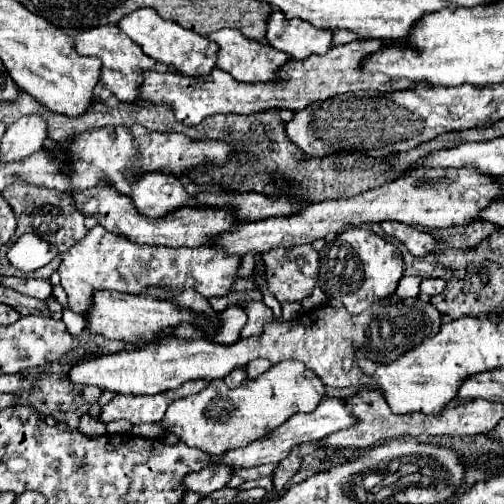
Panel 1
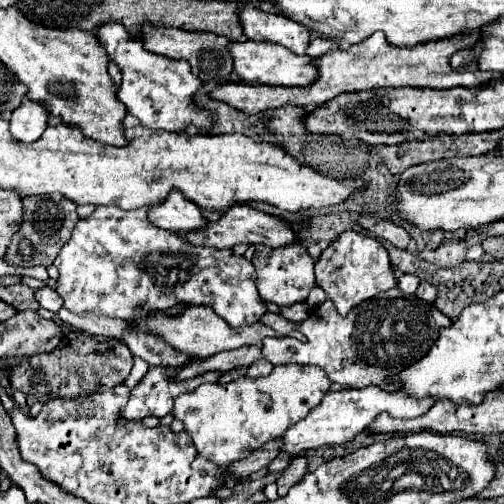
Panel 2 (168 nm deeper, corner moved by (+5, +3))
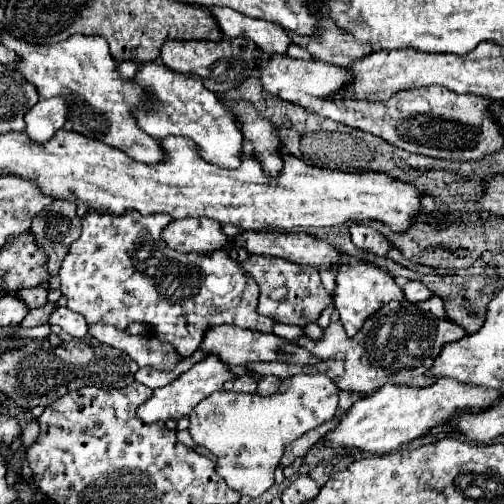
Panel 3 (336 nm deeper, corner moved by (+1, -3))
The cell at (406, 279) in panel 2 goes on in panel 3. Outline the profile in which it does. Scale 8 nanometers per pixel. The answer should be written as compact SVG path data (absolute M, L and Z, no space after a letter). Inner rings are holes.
M408 282L404 286L404 296L406 300L410 302L420 302L420 300L426 300L432 296L432 292L422 284L422 282Z

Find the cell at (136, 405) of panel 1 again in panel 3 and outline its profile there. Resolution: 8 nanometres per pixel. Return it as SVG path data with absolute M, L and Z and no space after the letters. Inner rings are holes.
M206 356L204 360L196 362L190 370L186 370L184 374L180 374L176 380L172 380L170 384L156 388L152 398L148 398L140 408L138 408L138 418L142 418L144 422L152 424L152 422L164 422L164 420L180 420L182 416L188 416L194 406L204 400L206 396L210 396L212 392L222 390L224 382L234 378L234 374L228 370L228 366L224 362L220 362L216 356Z

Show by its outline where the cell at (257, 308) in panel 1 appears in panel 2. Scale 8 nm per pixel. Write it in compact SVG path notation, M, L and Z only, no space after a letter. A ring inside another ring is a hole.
M106 206L96 208L88 218L80 218L72 238L62 246L54 266L58 268L58 296L64 300L64 308L72 314L94 312L96 316L136 320L144 312L166 310L176 304L186 306L210 306L228 324L256 324L262 314L268 312L256 290L254 264L244 256L236 256L232 250L192 246L178 234L162 232L148 220L150 208L134 212L122 212L120 208Z

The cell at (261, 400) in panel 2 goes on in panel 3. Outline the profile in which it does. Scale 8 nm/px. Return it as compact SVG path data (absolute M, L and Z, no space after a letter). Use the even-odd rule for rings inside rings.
M296 374L292 378L282 380L278 392L270 398L262 398L258 394L242 394L242 392L214 392L190 412L190 434L198 446L204 446L216 456L216 470L224 482L238 490L244 496L256 498L266 492L274 484L274 470L282 458L282 450L292 440L300 438L304 432L318 428L336 416L338 408L338 388L326 374Z

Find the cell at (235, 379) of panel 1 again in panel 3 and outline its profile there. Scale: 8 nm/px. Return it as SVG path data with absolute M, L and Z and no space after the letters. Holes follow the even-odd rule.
M240 376L240 378L234 378L230 382L226 382L226 390L234 390L234 392L250 392L254 394L256 392L256 378L254 376Z

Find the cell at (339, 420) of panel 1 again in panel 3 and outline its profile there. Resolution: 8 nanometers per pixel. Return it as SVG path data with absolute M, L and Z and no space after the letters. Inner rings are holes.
M442 378L428 388L386 384L382 386L382 390L376 390L374 394L356 400L348 408L348 412L338 418L338 426L330 430L330 434L324 434L322 442L370 454L388 454L398 446L408 444L410 440L422 434L428 434L436 426L442 428L444 422L456 414L456 410L468 410L468 408L482 410L496 404L498 398L500 398L498 390L468 386L448 378Z

